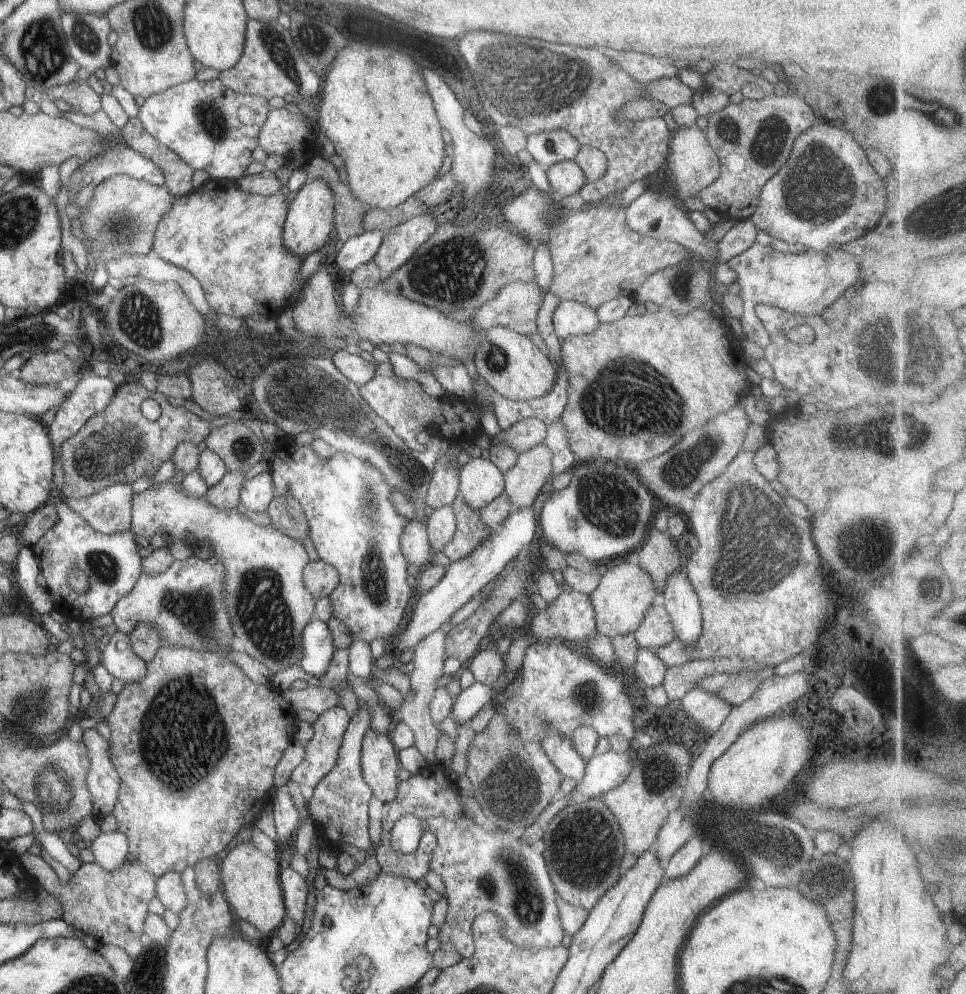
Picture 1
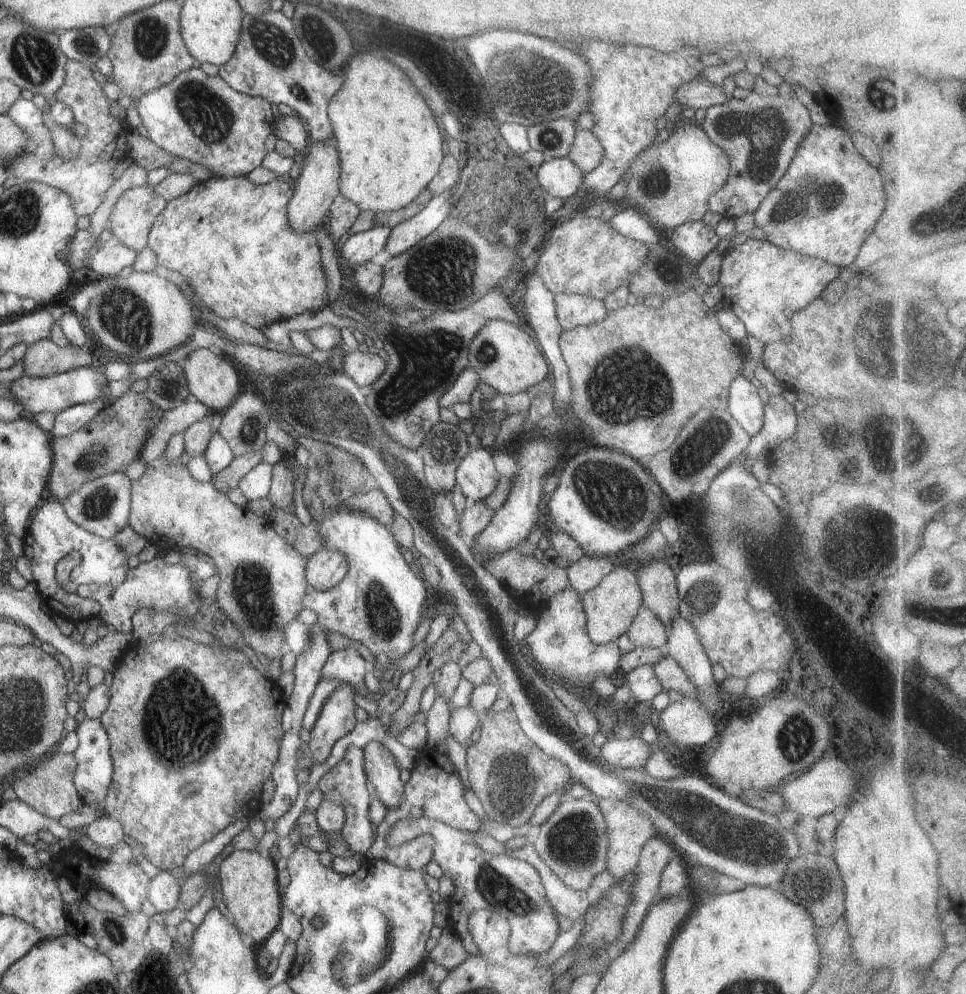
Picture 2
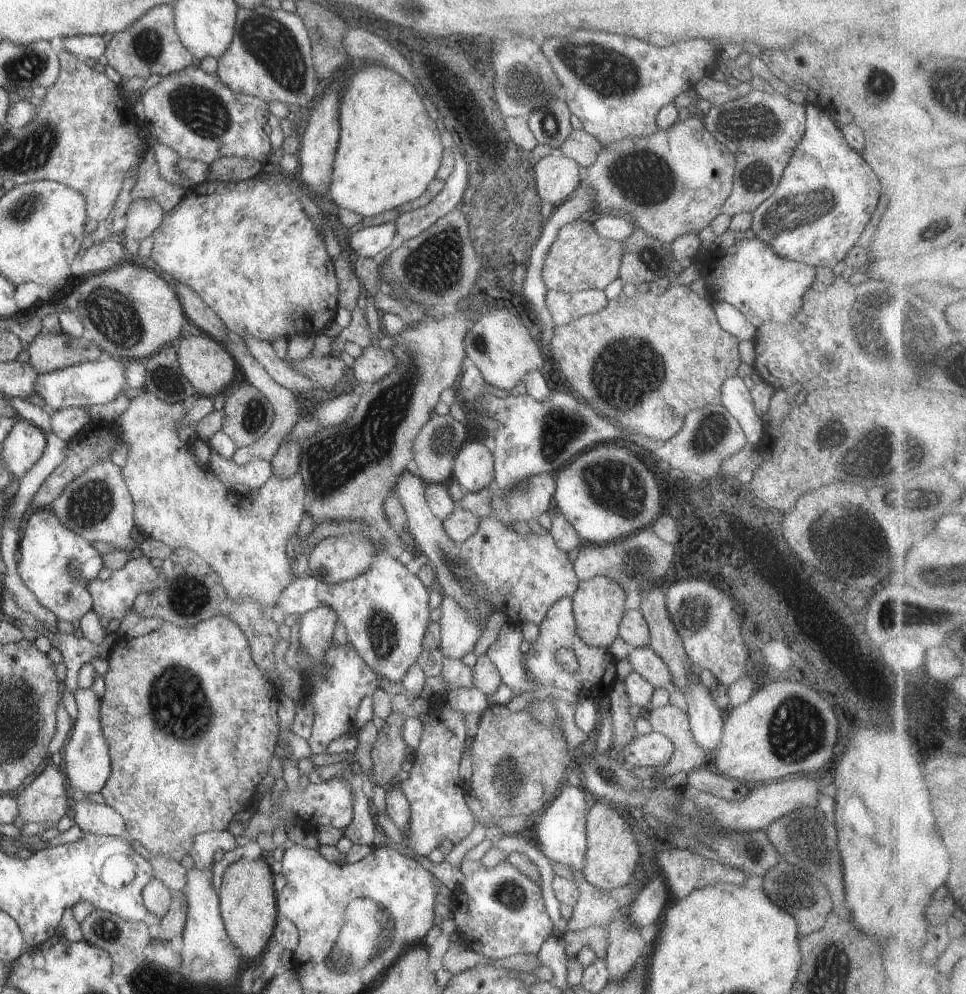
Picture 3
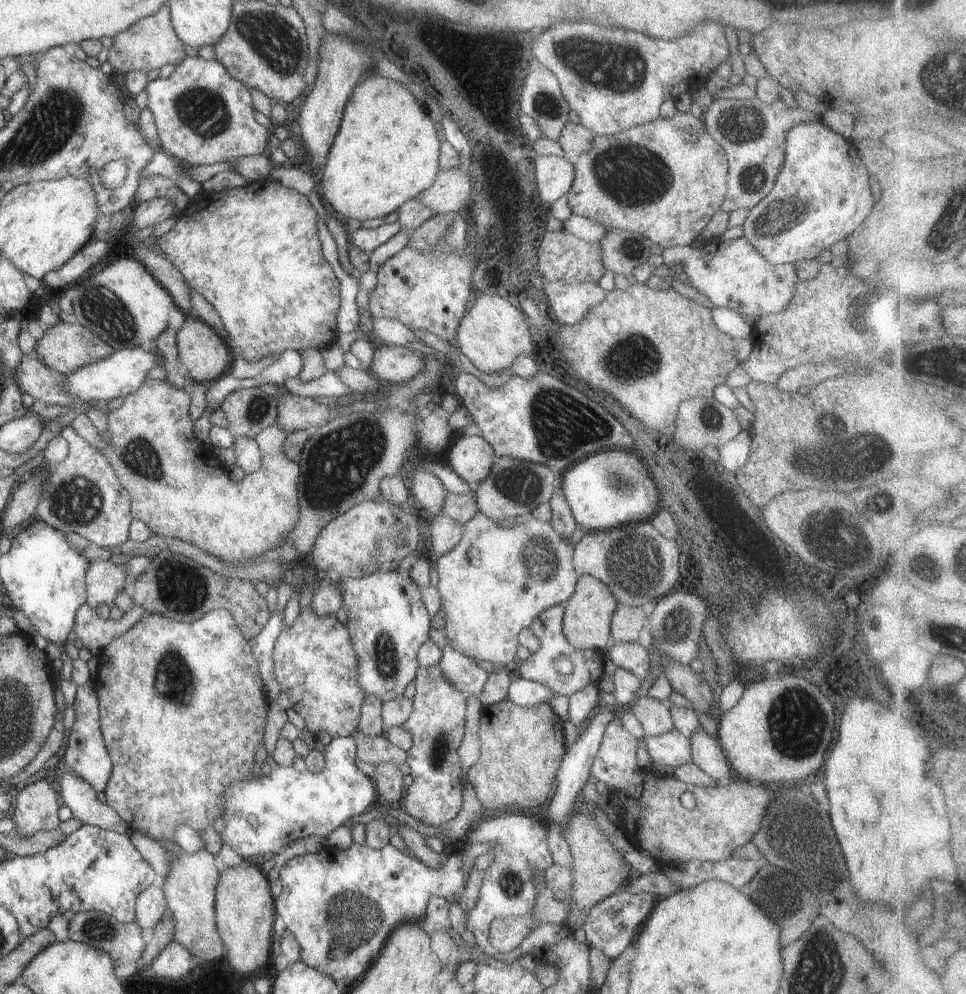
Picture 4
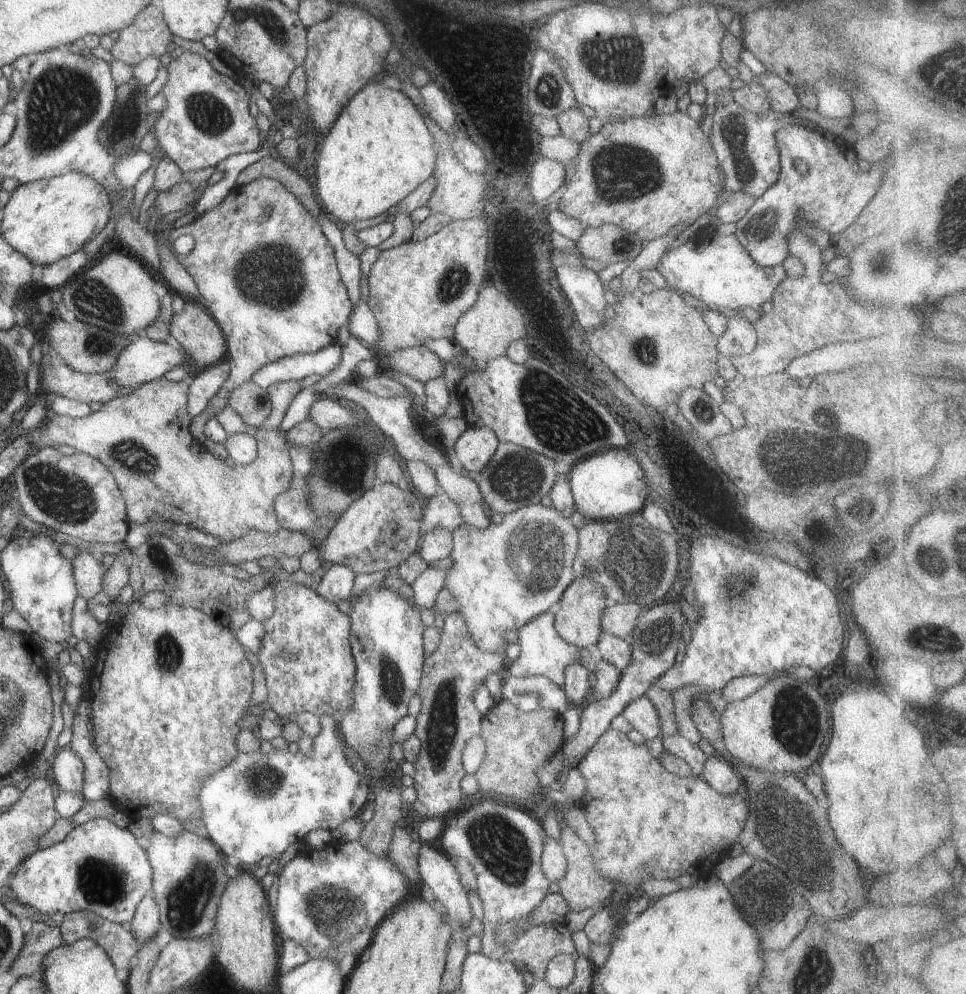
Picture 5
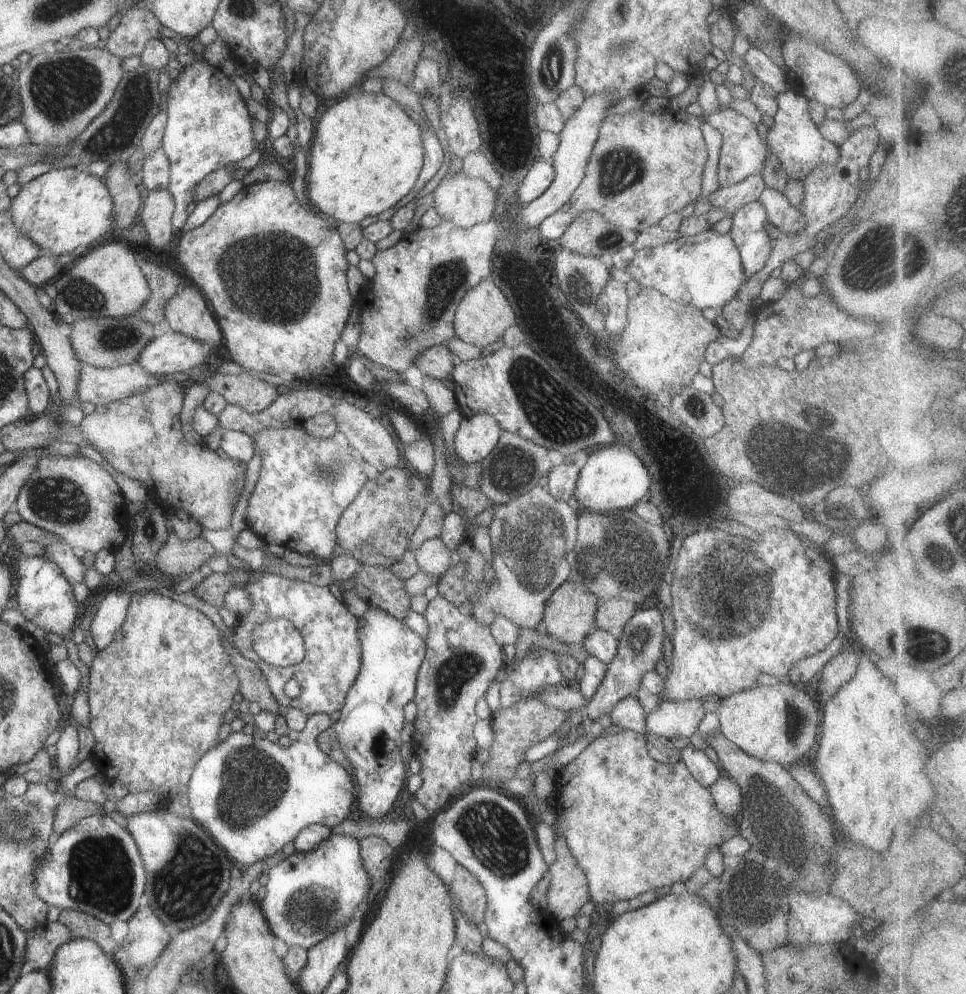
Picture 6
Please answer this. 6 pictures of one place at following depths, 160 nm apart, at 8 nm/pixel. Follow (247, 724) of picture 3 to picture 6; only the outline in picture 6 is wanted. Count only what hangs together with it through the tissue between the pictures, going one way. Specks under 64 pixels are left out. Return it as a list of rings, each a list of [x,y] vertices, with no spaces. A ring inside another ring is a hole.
[[[152,591],[134,593],[128,607],[128,614],[124,624],[115,632],[112,642],[106,648],[100,649],[95,656],[93,665],[89,668],[89,709],[90,709],[90,732],[94,736],[95,744],[92,750],[94,764],[98,767],[98,773],[102,774],[108,781],[118,780],[122,786],[126,786],[130,793],[153,792],[160,798],[160,806],[178,806],[178,801],[187,794],[189,780],[194,772],[198,761],[216,745],[222,741],[218,737],[220,726],[224,723],[224,714],[230,710],[234,702],[238,701],[240,695],[238,670],[235,669],[225,642],[221,637],[221,631],[212,623],[202,611],[196,607],[189,607],[183,603],[176,602],[171,595],[166,593],[158,595]]]

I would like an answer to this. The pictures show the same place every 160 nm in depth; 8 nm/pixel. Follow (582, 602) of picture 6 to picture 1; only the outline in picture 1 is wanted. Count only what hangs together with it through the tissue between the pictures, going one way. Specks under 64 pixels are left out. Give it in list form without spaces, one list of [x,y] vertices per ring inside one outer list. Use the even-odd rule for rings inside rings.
[[[625,561],[618,566],[604,569],[598,586],[589,597],[595,610],[597,630],[612,639],[634,633],[644,620],[646,611],[660,601],[660,592],[646,570],[640,565]]]

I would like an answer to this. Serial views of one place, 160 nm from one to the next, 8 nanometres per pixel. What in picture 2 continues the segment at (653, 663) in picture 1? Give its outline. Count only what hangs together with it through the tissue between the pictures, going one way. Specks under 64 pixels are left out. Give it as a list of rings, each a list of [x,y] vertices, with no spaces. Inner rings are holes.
[[[651,663],[638,666],[626,674],[625,684],[629,686],[632,697],[642,702],[652,701],[655,696],[665,690]]]

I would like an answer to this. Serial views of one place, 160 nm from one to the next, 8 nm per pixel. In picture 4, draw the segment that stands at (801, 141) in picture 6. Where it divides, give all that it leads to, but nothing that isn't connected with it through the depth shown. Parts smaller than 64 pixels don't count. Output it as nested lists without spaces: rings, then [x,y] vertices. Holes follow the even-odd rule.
[[[821,116],[791,128],[786,133],[785,161],[772,190],[753,205],[743,222],[743,236],[770,264],[796,264],[812,259],[826,259],[829,248],[853,232],[869,218],[875,203],[876,187],[872,186],[869,170],[862,164],[851,141],[834,132]]]

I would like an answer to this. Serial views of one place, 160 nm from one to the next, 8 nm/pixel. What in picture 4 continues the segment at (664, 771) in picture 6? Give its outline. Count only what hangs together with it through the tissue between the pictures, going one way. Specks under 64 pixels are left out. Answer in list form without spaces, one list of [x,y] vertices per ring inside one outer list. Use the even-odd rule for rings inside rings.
[[[621,712],[618,715],[614,714],[614,718],[605,728],[600,748],[593,760],[591,776],[593,781],[605,782],[611,788],[608,795],[617,800],[625,810],[621,818],[622,824],[618,827],[626,834],[629,832],[632,836],[637,837],[636,846],[642,848],[640,852],[650,855],[662,868],[672,863],[682,863],[692,859],[697,862],[723,861],[730,858],[736,848],[751,842],[754,835],[760,830],[761,820],[764,813],[767,812],[768,805],[776,796],[776,792],[772,792],[774,788],[756,781],[733,781],[731,779],[714,787],[686,784],[672,775],[659,774],[654,770],[638,767],[636,763],[638,742],[639,739],[622,725]],[[684,792],[692,792],[696,797],[694,808],[686,809],[680,803],[680,796]]]

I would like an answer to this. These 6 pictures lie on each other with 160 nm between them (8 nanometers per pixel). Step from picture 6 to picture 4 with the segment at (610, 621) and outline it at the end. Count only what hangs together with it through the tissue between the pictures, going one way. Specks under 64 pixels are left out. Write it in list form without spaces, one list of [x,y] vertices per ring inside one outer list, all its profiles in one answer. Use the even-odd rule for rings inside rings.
[[[618,604],[611,618],[611,635],[614,642],[638,643],[640,632],[645,627],[644,610],[642,607],[628,608]]]

